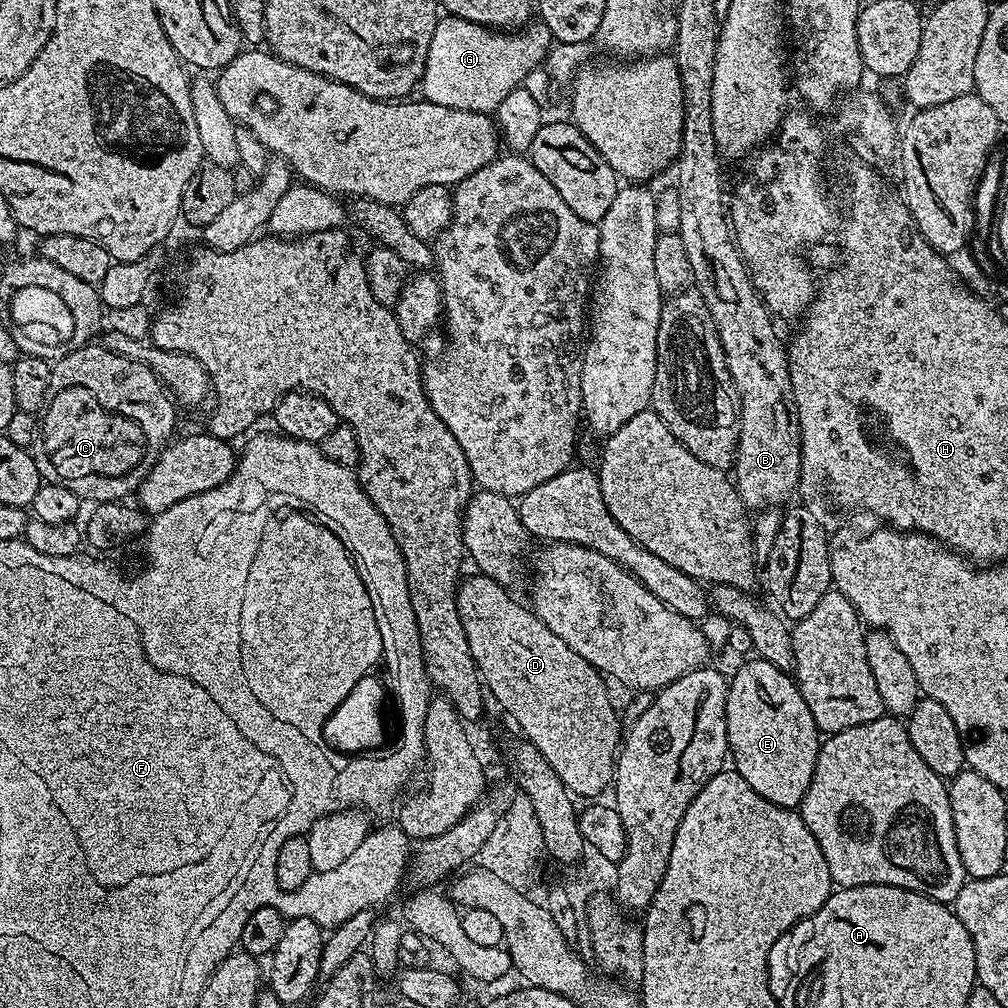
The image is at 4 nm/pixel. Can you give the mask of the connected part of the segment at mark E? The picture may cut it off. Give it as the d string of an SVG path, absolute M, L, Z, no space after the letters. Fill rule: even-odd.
M748 658L743 662L745 664L730 676L726 698L726 730L731 763L736 763L733 764L735 772L742 774L742 778L746 778L746 782L762 794L762 798L783 808L799 809L814 774L822 733L810 714L810 706L806 706L802 698L800 687L789 673L759 658Z

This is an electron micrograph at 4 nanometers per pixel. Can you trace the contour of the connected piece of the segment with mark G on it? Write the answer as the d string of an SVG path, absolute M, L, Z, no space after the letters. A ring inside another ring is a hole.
M445 15L437 19L434 38L430 38L422 81L423 99L454 110L495 113L502 98L521 87L526 77L545 63L553 44L550 30L543 22L532 22L519 30L497 30Z

